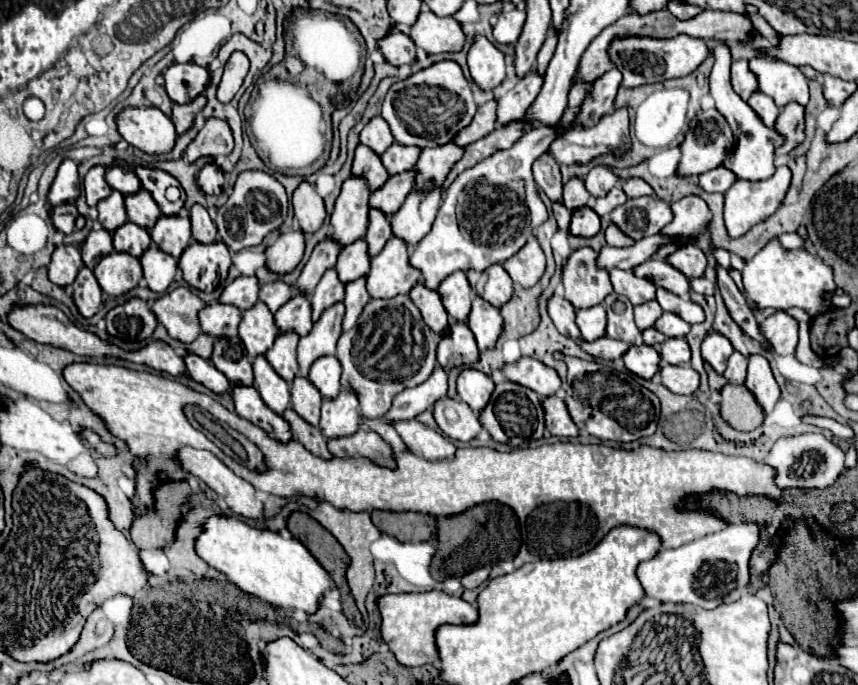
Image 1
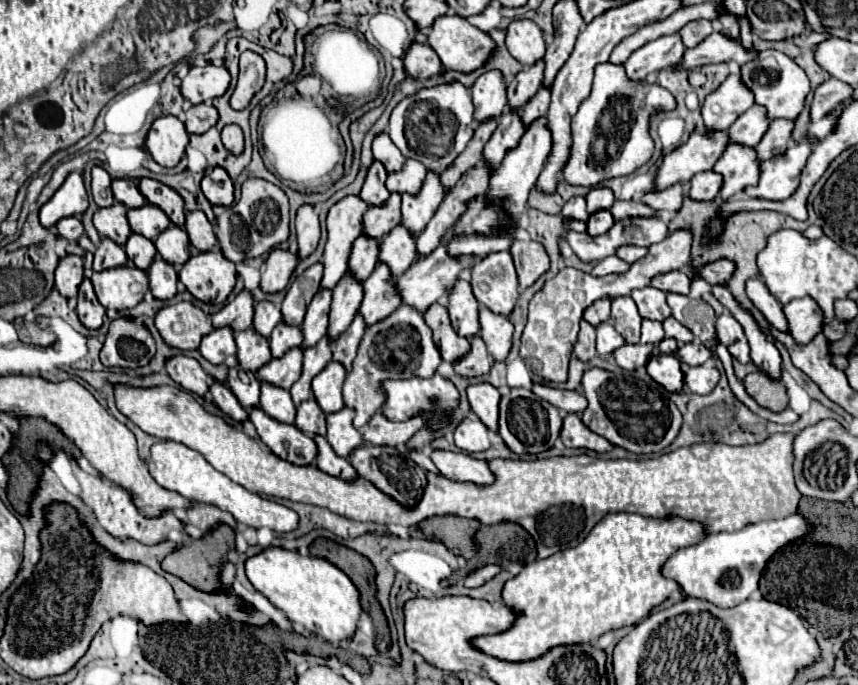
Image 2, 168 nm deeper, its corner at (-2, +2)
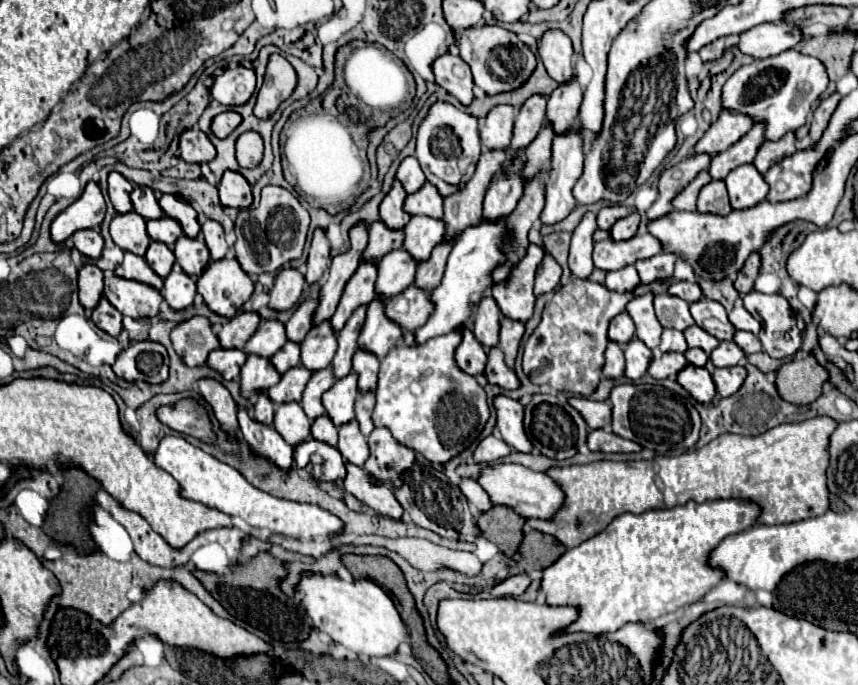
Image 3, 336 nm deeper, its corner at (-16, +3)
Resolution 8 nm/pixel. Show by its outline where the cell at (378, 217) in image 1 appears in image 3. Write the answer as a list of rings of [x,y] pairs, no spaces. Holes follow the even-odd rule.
[[[362,260],[358,270],[354,272],[354,276],[348,280],[344,294],[340,298],[340,304],[334,312],[334,316],[330,318],[332,328],[336,328],[336,332],[340,332],[340,328],[346,324],[348,316],[360,304],[370,304],[370,300],[376,296],[376,290],[374,290],[376,276],[378,276],[378,262],[376,260]]]

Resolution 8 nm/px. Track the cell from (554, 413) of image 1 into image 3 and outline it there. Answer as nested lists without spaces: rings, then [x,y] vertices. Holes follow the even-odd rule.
[[[590,430],[588,432],[588,448],[602,452],[640,452],[642,448],[636,442],[624,440],[610,430]]]

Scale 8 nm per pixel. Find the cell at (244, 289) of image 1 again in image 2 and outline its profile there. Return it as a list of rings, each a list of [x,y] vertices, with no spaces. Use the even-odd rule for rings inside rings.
[[[242,291],[230,303],[226,303],[218,313],[214,313],[210,321],[214,329],[230,325],[230,329],[242,331],[252,325],[252,317],[254,317],[254,299],[248,291]]]

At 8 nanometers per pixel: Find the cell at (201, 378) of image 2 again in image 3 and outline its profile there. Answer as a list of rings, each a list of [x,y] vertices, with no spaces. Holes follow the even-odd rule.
[[[200,378],[198,380],[198,392],[212,406],[214,416],[218,418],[218,422],[222,424],[222,428],[226,432],[230,432],[230,434],[238,432],[236,404],[234,404],[230,392],[226,390],[226,386],[222,386],[222,382],[218,382],[214,378]]]

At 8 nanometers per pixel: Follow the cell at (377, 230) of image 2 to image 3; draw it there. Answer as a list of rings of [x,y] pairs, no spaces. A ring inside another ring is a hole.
[[[382,220],[370,224],[370,240],[364,250],[364,260],[380,260],[380,256],[388,254],[390,250],[402,248],[404,244],[404,230],[392,230]]]

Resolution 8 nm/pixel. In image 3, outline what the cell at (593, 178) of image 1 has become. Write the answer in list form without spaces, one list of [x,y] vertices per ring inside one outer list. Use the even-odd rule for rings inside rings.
[[[622,204],[604,206],[604,208],[598,212],[598,228],[600,228],[600,230],[608,230],[608,228],[612,228],[612,224],[614,224],[620,216],[626,216],[626,214],[628,214],[628,208],[622,206]]]

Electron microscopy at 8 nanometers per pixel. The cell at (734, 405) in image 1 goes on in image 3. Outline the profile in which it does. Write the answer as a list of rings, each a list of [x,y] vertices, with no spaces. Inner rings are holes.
[[[814,356],[792,360],[776,370],[776,388],[780,398],[792,404],[810,404],[820,396],[828,372],[816,364]]]

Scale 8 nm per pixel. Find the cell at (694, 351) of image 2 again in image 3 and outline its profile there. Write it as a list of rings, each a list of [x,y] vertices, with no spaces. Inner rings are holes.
[[[720,342],[718,348],[710,352],[710,362],[714,366],[736,366],[744,358],[744,352],[734,342]]]

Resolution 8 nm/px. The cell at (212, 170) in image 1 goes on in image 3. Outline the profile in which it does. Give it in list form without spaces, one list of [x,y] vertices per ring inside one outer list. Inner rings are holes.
[[[224,172],[222,182],[218,186],[220,202],[232,208],[248,208],[252,204],[252,190],[246,178],[240,172]]]

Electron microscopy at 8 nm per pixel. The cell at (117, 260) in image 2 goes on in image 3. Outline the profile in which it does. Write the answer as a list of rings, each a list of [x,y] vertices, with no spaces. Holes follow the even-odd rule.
[[[124,252],[124,260],[116,266],[114,270],[116,276],[120,278],[128,278],[128,280],[138,280],[144,284],[150,284],[154,288],[162,288],[162,278],[148,266],[148,262],[144,262],[142,256],[136,256],[132,252]]]

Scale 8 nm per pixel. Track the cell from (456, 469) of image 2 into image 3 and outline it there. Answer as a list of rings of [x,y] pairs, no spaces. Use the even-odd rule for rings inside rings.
[[[488,464],[480,470],[476,482],[486,490],[492,504],[508,506],[526,518],[552,518],[552,512],[560,508],[560,500],[564,498],[560,488],[552,484],[552,478],[548,478],[542,472],[524,468],[520,464]]]

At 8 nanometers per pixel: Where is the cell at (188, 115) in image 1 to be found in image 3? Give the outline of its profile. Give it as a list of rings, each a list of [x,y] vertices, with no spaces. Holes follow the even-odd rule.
[[[226,110],[226,112],[222,112],[222,114],[218,114],[218,116],[212,118],[212,126],[210,126],[210,128],[212,128],[214,136],[226,138],[240,122],[242,122],[242,116],[240,116],[238,112]]]

